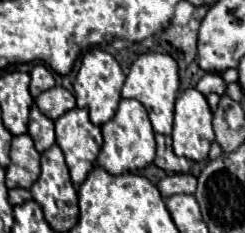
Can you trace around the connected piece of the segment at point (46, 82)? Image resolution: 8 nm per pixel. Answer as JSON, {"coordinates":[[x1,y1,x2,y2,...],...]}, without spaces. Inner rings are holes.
{"coordinates":[[37,64,37,66,31,70,31,86,29,86,31,96,37,98,41,92,45,92,45,90,49,90,49,88,53,88,53,86,55,86,55,80,53,80,51,72,49,72,45,66]]}

